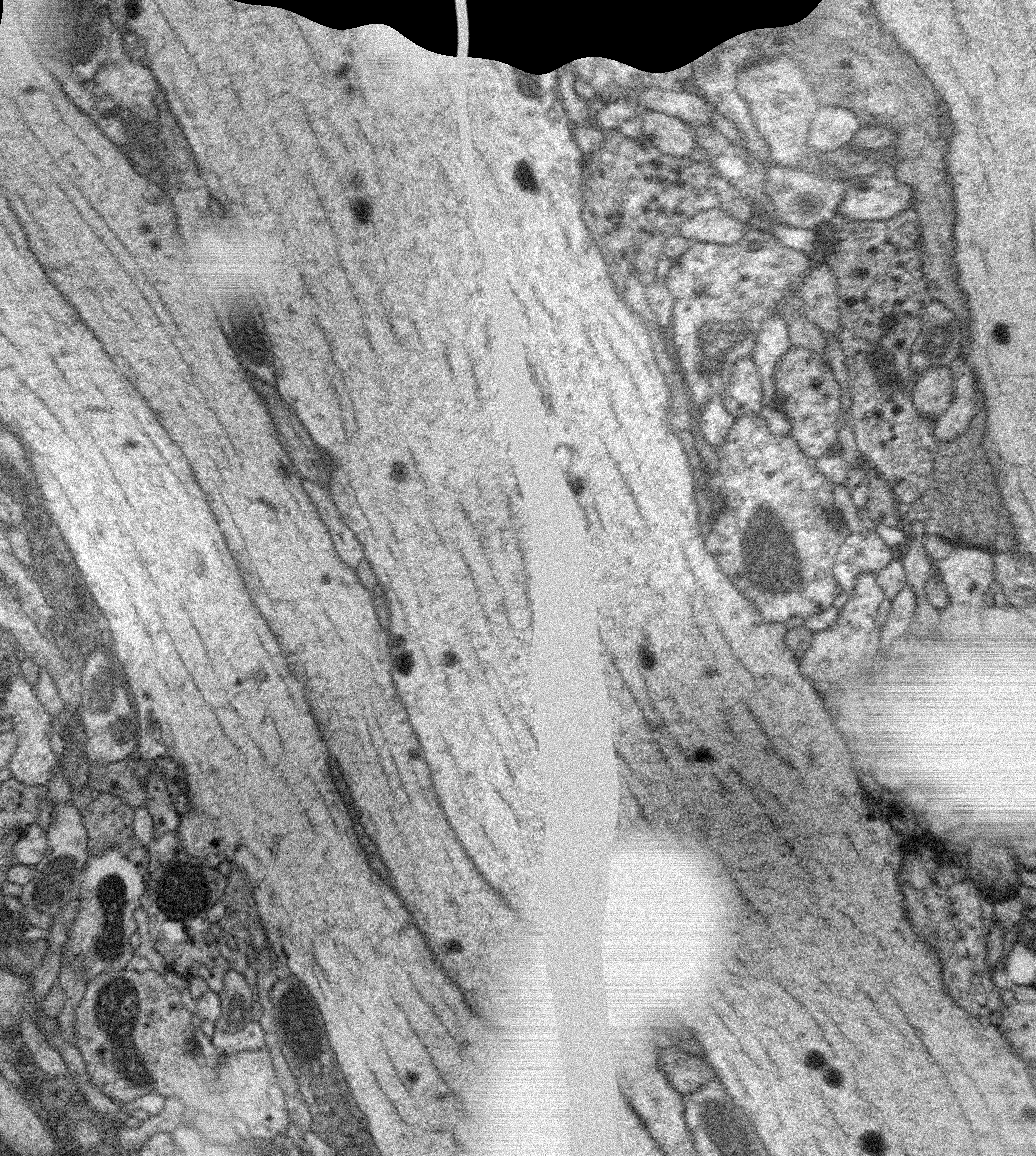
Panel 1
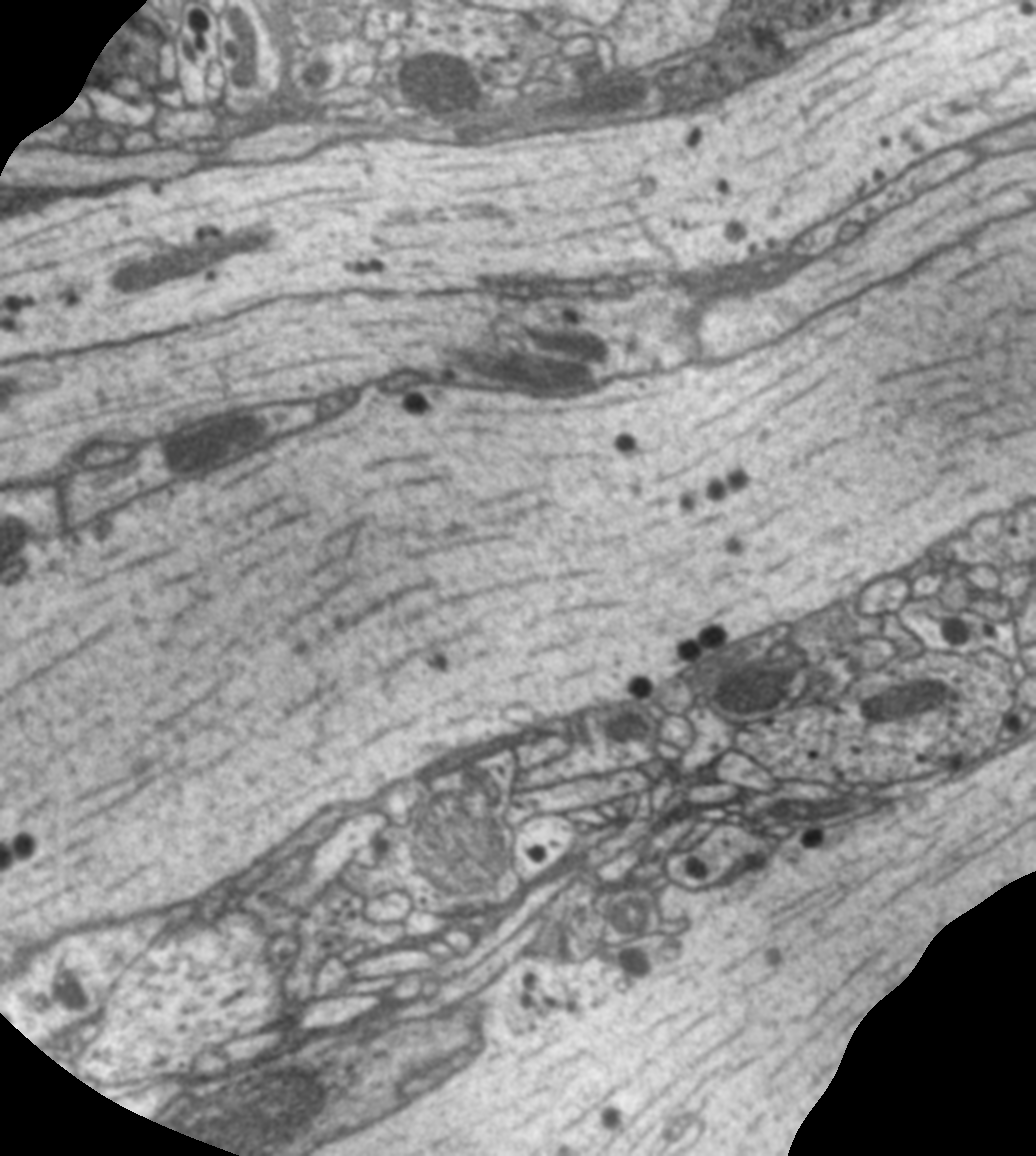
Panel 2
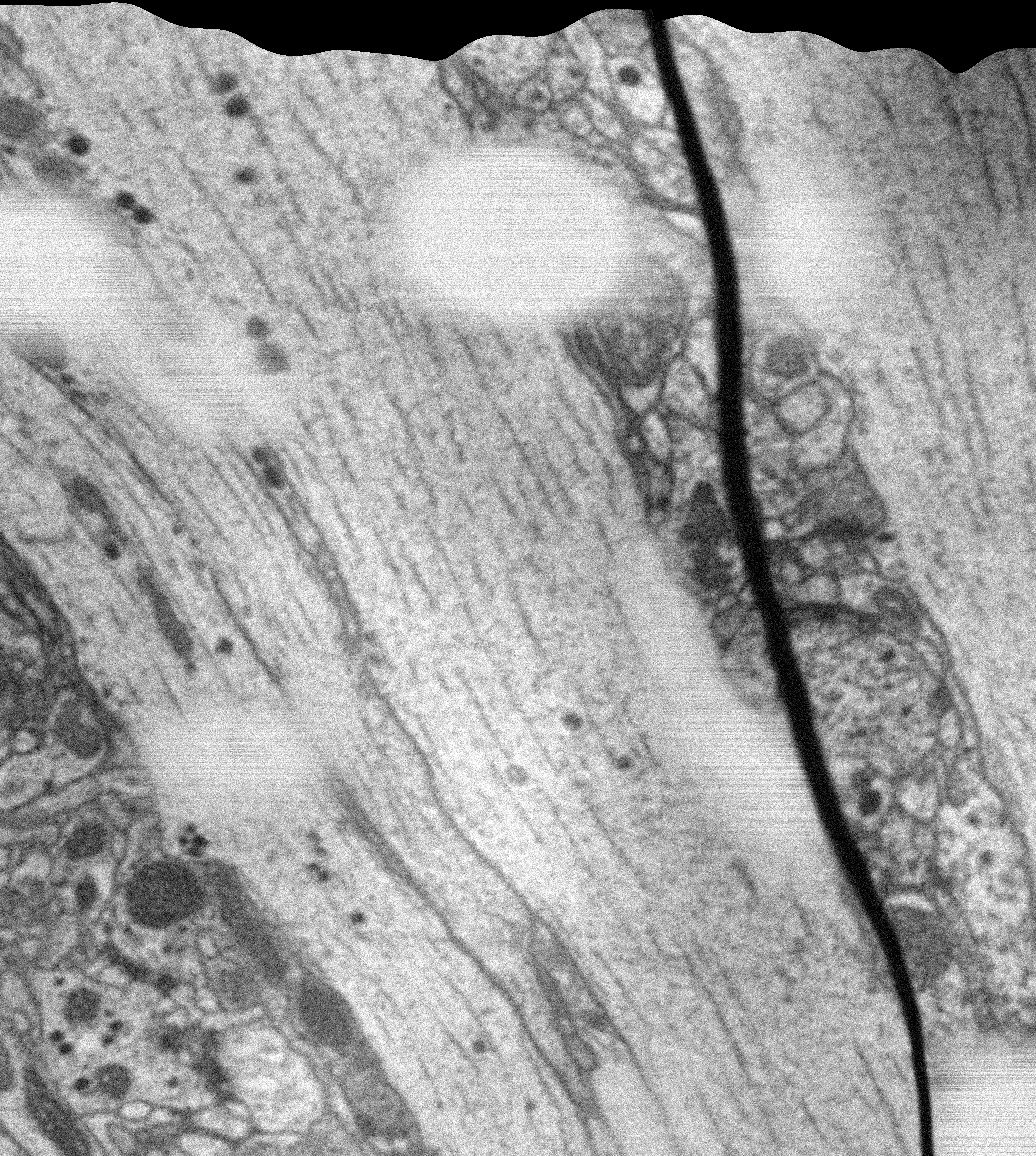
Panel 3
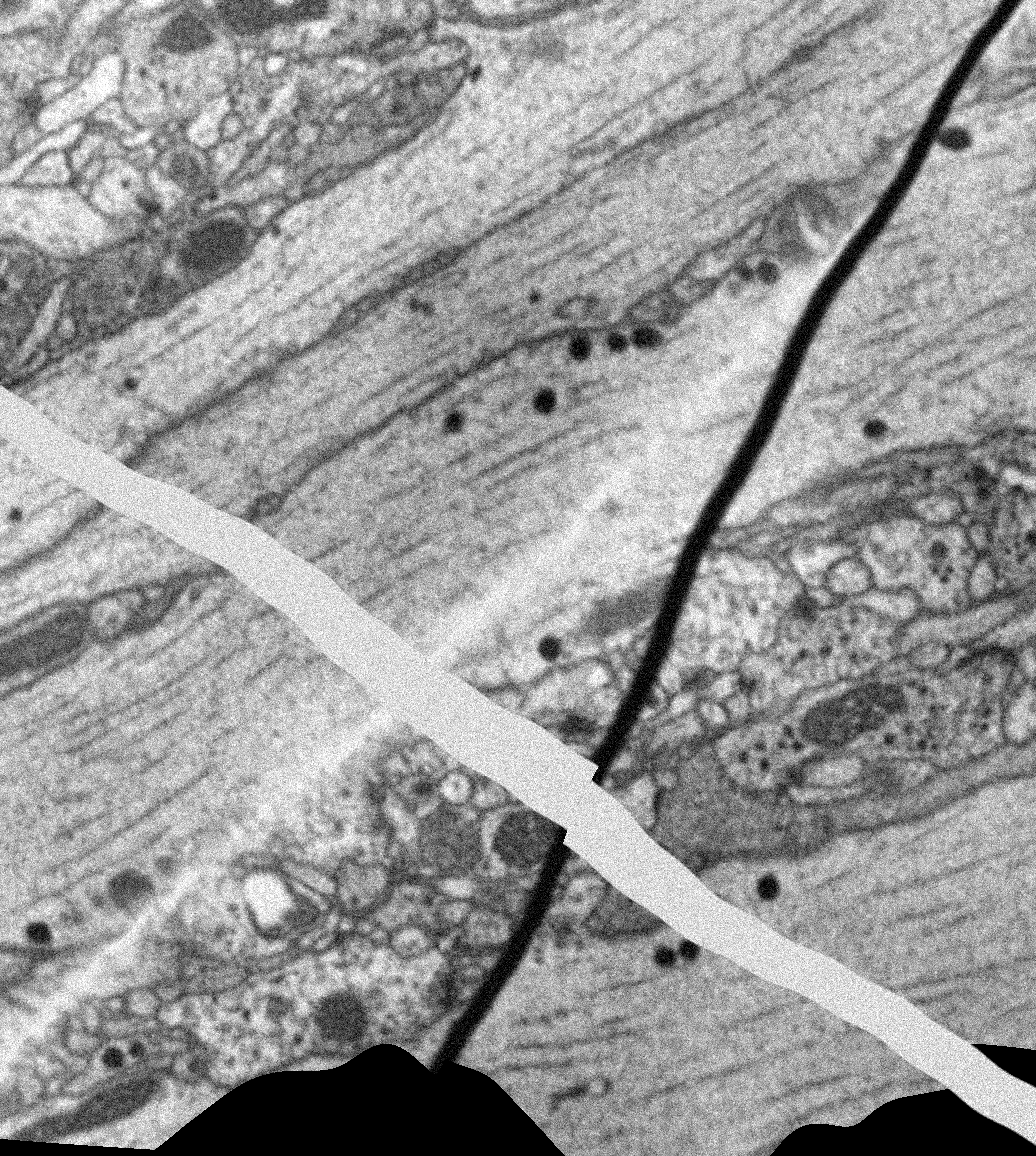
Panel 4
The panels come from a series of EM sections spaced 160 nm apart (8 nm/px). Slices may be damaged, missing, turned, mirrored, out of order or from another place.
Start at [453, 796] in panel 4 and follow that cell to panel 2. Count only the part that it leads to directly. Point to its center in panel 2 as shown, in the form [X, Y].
[889, 594]

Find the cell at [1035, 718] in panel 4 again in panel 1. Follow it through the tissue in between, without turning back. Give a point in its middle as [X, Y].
[872, 200]

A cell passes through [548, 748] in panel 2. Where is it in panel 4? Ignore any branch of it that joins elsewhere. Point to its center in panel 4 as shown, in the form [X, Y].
[809, 562]

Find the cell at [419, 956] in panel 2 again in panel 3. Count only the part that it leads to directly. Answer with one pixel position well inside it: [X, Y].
[603, 117]

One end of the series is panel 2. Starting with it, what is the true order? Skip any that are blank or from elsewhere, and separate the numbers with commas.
2, 3, 1, 4

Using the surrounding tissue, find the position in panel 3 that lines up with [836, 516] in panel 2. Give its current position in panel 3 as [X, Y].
[724, 834]

